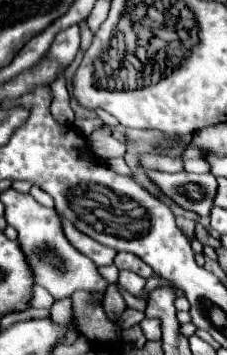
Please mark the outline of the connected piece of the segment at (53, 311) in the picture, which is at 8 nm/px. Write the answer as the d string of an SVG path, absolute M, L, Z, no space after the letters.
M65 298L56 301L50 308L50 317L59 325L69 325L72 317L72 300Z

